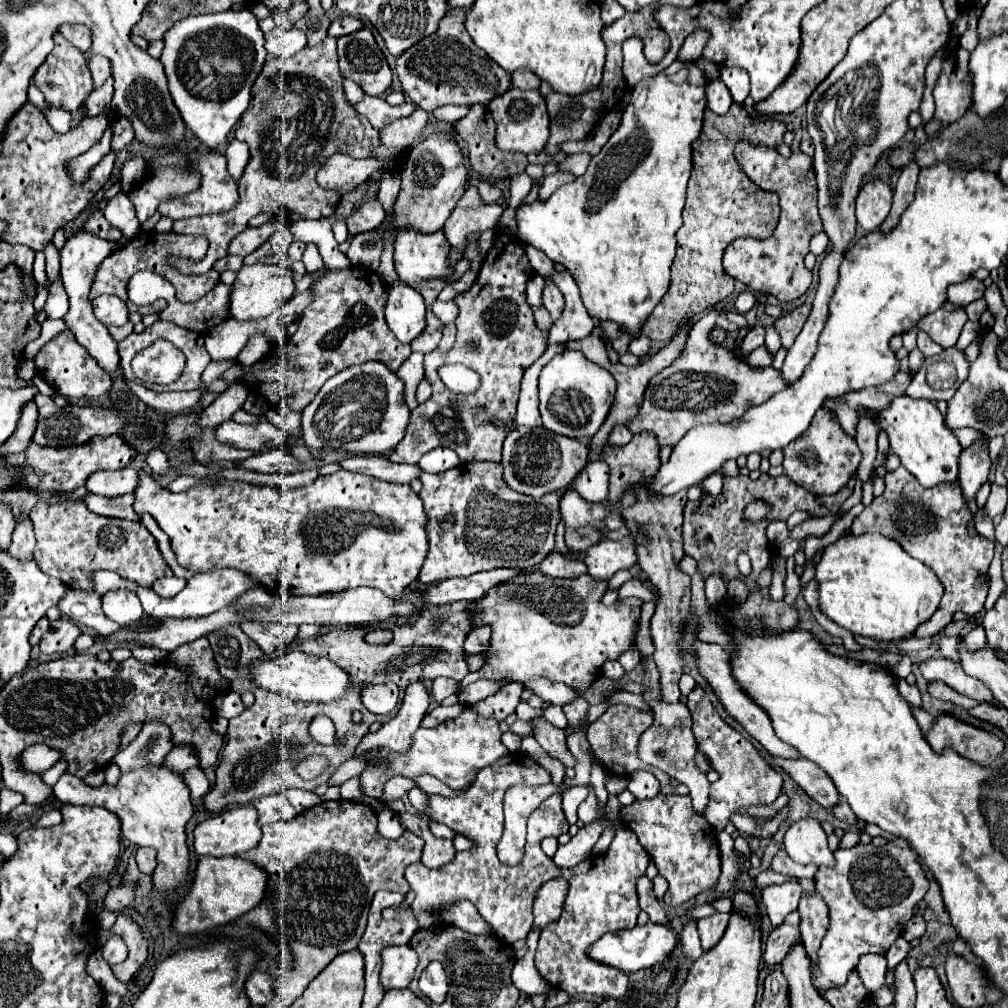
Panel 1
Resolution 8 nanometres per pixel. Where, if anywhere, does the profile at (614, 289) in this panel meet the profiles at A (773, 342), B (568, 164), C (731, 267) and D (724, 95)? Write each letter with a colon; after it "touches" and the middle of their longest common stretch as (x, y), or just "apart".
A: apart
B: touches (587, 168)
C: apart
D: touches (706, 95)

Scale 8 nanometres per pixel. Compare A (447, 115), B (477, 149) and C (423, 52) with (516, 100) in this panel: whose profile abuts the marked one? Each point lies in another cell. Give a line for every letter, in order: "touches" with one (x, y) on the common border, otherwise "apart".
A: apart
B: touches (494, 135)
C: touches (499, 95)

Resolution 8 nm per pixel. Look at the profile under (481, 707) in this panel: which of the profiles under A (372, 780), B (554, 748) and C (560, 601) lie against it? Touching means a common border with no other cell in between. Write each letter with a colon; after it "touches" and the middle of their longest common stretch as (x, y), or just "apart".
A: touches (483, 716)
B: apart
C: touches (516, 680)

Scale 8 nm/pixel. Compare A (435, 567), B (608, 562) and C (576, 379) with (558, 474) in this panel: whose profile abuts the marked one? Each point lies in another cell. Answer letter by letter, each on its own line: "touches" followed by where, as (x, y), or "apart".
A: touches (528, 494)
B: apart
C: touches (563, 435)

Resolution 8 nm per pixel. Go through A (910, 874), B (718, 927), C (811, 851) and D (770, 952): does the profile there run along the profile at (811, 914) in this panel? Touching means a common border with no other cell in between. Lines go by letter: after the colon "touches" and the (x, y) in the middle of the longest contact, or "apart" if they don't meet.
A: touches (828, 924)
B: apart
C: apart
D: touches (800, 933)

